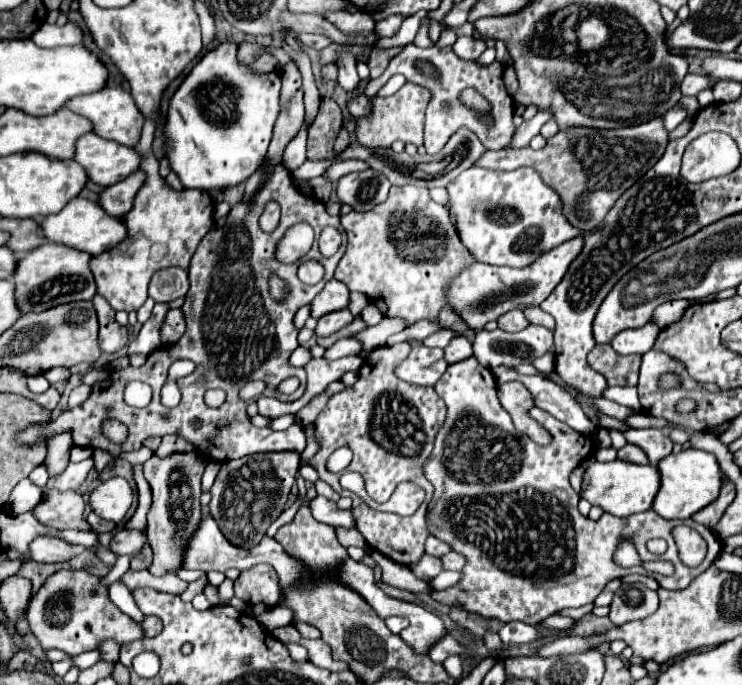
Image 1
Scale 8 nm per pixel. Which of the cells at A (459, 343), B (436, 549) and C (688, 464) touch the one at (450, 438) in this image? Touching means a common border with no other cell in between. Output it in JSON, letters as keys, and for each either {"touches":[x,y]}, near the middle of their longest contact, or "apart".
{"A":{"touches":[461,360]},"B":{"touches":[441,541]},"C":{"touches":[669,519]}}

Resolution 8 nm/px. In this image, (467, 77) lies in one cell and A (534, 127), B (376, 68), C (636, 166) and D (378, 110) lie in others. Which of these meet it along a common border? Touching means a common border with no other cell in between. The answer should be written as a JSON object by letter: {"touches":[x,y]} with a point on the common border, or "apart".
{"A":{"touches":[512,137]},"B":{"touches":[387,64]},"C":{"touches":[497,148]},"D":{"touches":[426,107]}}

